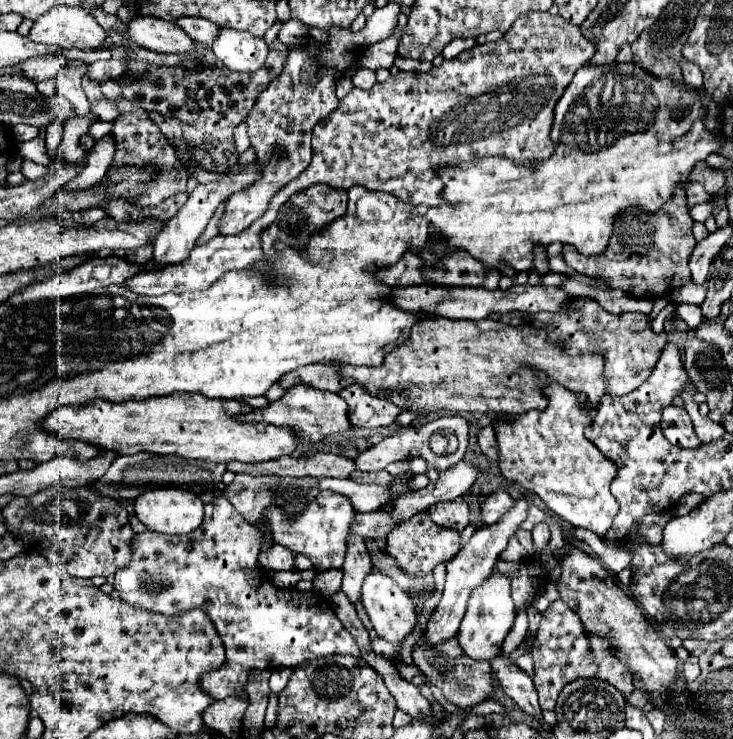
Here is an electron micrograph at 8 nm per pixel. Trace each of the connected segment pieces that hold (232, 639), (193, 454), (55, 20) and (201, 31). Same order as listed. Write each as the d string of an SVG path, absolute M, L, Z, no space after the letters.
M216 497L214 503L206 505L204 523L192 531L192 535L160 535L156 531L138 533L132 541L132 563L116 571L114 587L120 593L120 599L132 607L152 609L164 615L182 613L188 609L204 609L208 613L226 647L226 663L218 671L206 673L200 681L214 701L240 697L240 691L244 691L246 677L252 669L294 667L328 655L360 655L356 641L344 629L332 609L322 611L316 607L306 607L306 599L310 605L314 605L318 599L296 589L278 589L268 577L264 577L262 569L258 567L260 543L260 531L252 527L226 497Z
M174 393L168 397L152 397L144 401L124 401L110 403L104 399L96 399L90 405L82 407L58 407L52 411L48 419L44 419L44 427L48 431L58 433L62 439L80 439L90 445L118 451L120 455L134 455L140 451L156 453L156 455L180 455L186 459L204 459L212 463L260 463L278 459L284 455L292 455L298 449L298 433L290 427L274 427L268 423L242 423L238 415L250 413L252 407L242 399L208 399L202 393Z
M54 7L34 21L28 35L34 43L46 43L68 49L106 49L108 33L98 21L80 7Z
M184 17L184 19L178 19L176 25L180 25L194 41L210 47L214 43L214 37L216 33L220 33L220 27L216 27L216 23L212 21L206 21L206 19L190 19L190 17Z

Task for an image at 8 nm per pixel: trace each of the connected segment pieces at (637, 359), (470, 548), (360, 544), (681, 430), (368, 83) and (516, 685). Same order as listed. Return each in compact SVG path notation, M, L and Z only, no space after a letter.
M578 297L572 301L572 309L576 313L538 313L532 315L532 323L536 327L544 327L548 331L550 339L562 339L566 343L568 355L580 355L580 353L604 353L606 369L604 375L608 379L608 393L610 395L626 395L640 387L648 375L652 373L652 367L656 365L664 345L668 343L666 331L654 333L650 325L650 315L644 313L608 313L604 311L596 301Z
M516 501L516 507L504 515L498 523L494 525L488 525L488 527L482 527L478 529L472 539L460 549L460 553L446 563L446 585L444 585L444 593L442 593L442 599L440 603L436 605L430 621L428 621L428 627L426 627L426 633L424 633L424 641L426 645L436 645L436 643L442 643L444 639L450 639L458 633L458 627L460 627L460 621L464 619L464 611L468 607L468 597L470 593L488 577L492 575L494 571L494 565L500 557L500 553L506 549L508 545L508 539L518 531L518 525L526 519L526 511L528 511L528 503L526 501Z
M358 535L348 537L348 551L346 551L342 571L344 571L342 591L356 605L360 601L360 589L364 579L374 571L370 555L368 555L368 547L362 537Z
M670 405L664 409L662 431L672 445L678 445L682 449L696 449L702 445L702 441L694 433L694 425L690 421L690 415L682 407Z
M358 69L356 73L354 73L354 77L352 77L352 83L354 83L354 87L360 87L360 89L370 89L374 83L376 83L376 79L374 79L374 71L370 71L370 69Z
M500 655L500 657L496 657L492 661L492 671L496 673L502 691L508 697L512 697L522 711L532 715L536 721L544 719L542 709L538 705L536 687L532 683L532 679L522 669L518 669L514 663L510 663L510 659L504 659Z

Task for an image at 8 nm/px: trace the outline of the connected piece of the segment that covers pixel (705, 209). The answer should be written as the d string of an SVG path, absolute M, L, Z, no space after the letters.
M711 202L702 203L702 204L695 205L690 210L690 215L694 221L704 223L707 220L707 218L711 215L711 211L712 211Z

